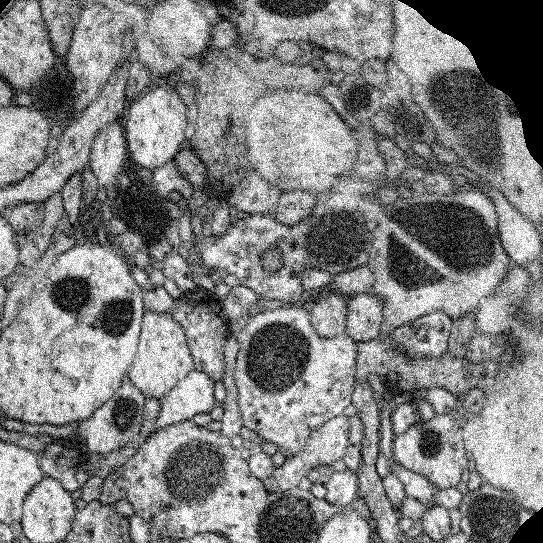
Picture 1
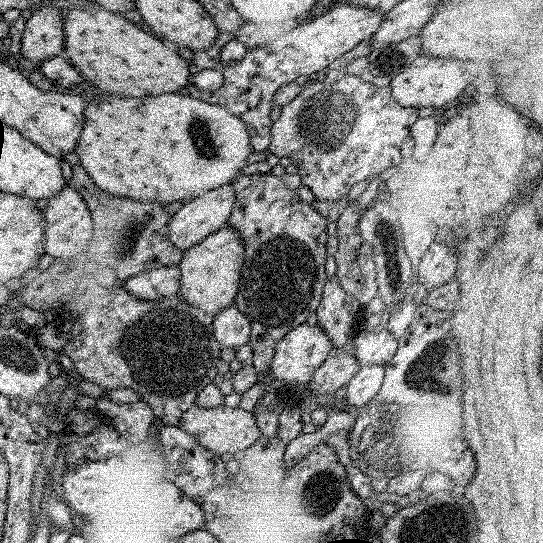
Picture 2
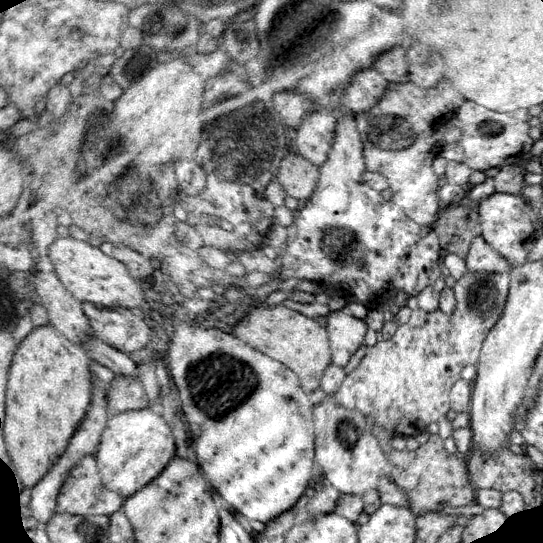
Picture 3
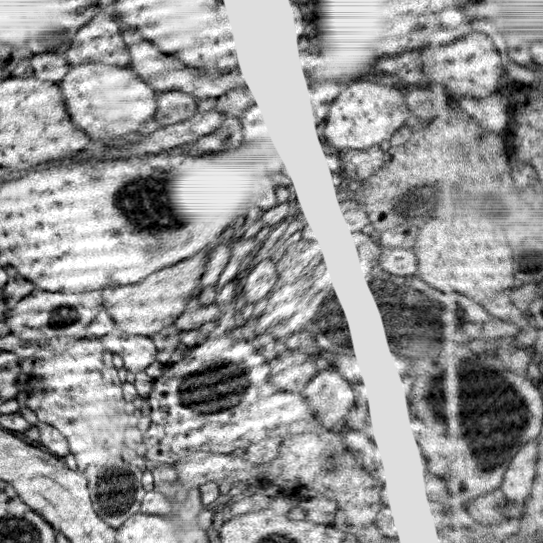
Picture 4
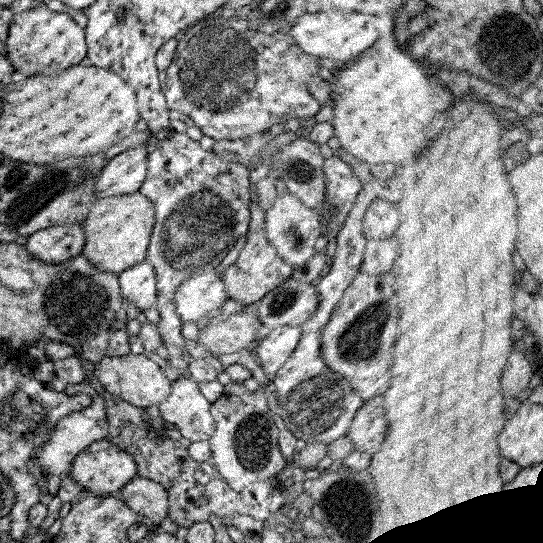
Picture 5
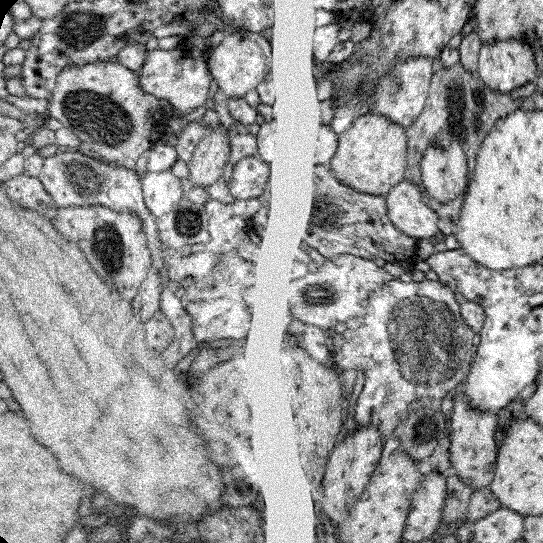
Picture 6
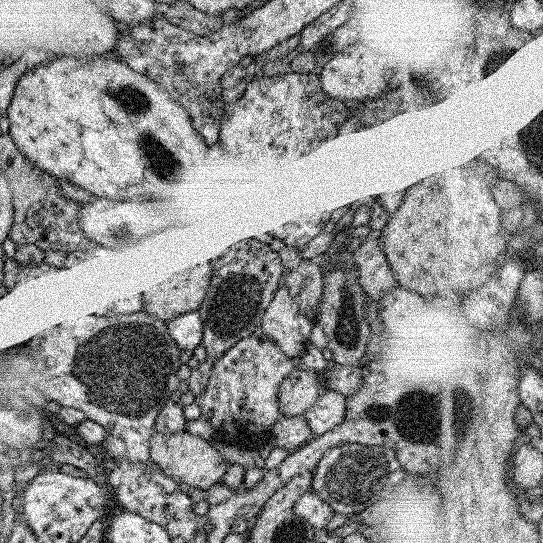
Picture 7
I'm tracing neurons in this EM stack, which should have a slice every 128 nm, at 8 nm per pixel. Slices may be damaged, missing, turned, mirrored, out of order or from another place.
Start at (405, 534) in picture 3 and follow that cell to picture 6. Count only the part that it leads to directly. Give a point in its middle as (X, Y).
(501, 67)

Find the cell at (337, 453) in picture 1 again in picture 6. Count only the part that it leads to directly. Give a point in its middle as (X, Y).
(236, 66)

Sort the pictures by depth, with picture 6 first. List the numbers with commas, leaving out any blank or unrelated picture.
6, 5, 2, 7, 1, 4, 3

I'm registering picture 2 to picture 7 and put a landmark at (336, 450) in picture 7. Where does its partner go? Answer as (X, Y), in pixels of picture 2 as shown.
(380, 415)

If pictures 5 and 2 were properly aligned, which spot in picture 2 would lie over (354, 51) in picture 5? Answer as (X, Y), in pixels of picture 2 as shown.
(451, 93)

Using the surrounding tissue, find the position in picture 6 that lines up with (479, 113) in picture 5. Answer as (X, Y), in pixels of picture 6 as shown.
(165, 488)

